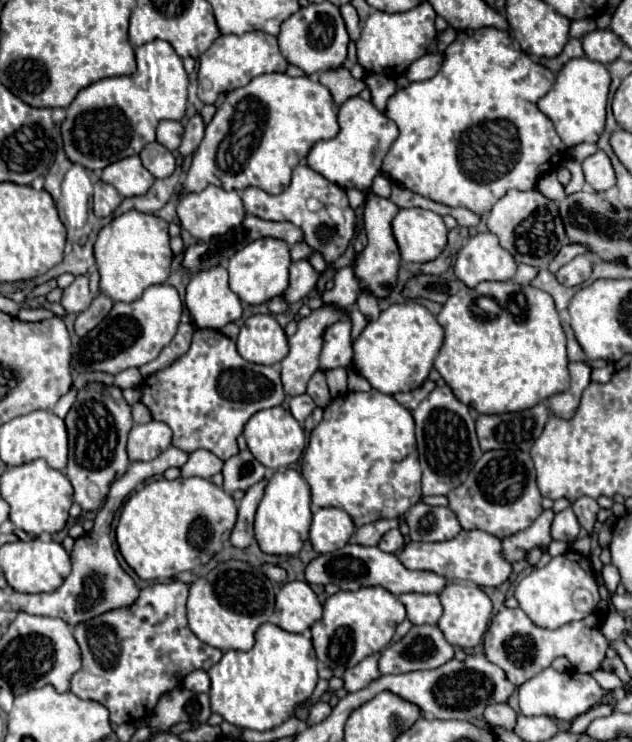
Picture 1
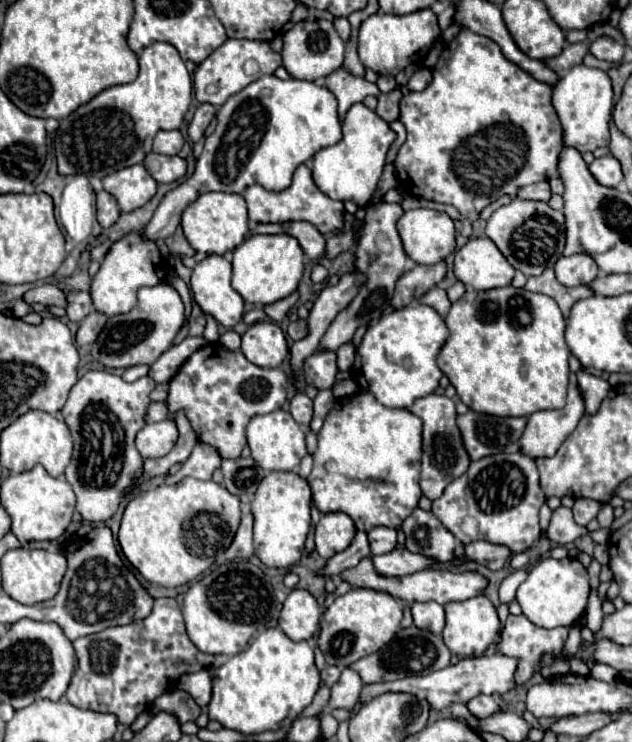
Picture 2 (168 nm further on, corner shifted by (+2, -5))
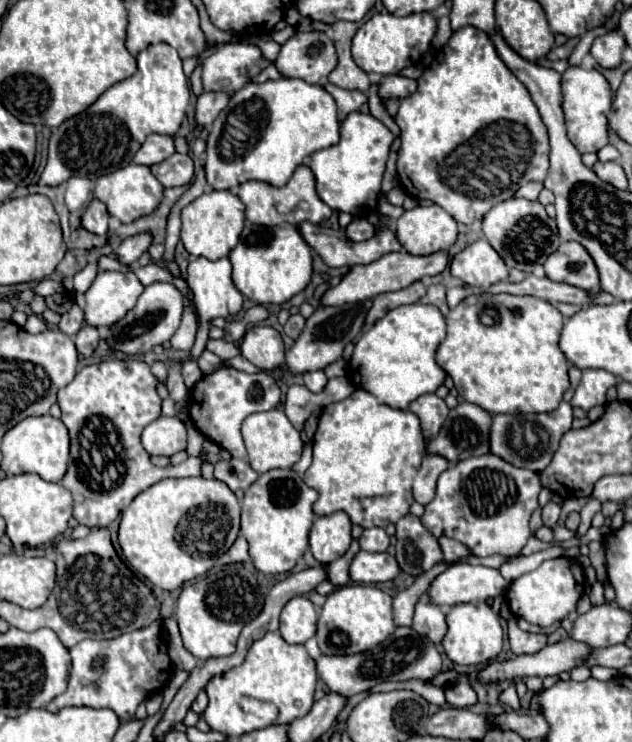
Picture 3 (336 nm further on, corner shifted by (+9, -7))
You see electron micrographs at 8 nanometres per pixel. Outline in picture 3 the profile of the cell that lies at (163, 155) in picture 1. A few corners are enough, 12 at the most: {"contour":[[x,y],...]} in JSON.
{"contour":[[174,153],[150,171],[164,187],[190,183],[194,163]]}

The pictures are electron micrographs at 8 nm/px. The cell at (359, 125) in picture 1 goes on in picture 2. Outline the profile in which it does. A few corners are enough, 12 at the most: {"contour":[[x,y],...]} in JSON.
{"contour":[[363,103],[313,155],[315,185],[369,205],[397,133]]}

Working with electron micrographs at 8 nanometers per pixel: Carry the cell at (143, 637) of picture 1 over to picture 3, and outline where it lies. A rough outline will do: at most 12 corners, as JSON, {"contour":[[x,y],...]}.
{"contour":[[164,619],[70,649],[48,703],[134,719],[172,673]]}

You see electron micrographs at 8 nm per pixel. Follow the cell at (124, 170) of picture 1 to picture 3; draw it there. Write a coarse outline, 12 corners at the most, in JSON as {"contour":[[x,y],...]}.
{"contour":[[146,165],[96,181],[94,195],[122,223],[148,215],[162,183]]}

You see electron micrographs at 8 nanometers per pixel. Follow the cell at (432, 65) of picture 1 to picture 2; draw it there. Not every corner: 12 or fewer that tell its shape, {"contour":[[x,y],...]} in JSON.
{"contour":[[419,69],[407,83],[409,91],[423,91],[431,83],[431,71]]}

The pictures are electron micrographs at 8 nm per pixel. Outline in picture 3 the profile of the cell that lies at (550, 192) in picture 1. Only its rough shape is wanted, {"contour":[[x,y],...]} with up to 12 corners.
{"contour":[[526,183],[514,193],[528,201],[536,201],[542,183]]}

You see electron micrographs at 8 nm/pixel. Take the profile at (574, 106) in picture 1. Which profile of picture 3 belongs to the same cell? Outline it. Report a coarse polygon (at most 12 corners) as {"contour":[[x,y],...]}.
{"contour":[[568,67],[562,111],[580,153],[608,145],[612,91],[596,69]]}

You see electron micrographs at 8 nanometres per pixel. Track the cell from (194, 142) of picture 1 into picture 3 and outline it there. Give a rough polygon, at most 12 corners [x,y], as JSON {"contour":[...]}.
{"contour":[[202,93],[194,121],[210,127],[228,105],[228,93]]}

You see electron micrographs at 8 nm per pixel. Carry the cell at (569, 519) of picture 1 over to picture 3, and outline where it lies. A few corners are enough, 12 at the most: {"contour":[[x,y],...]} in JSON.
{"contour":[[548,503],[542,509],[546,527],[554,527],[560,519],[560,505]]}

